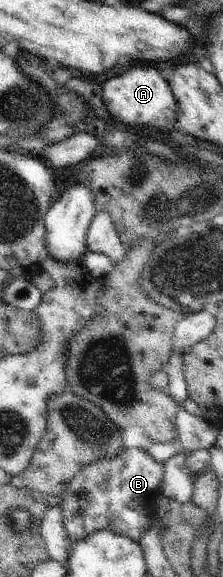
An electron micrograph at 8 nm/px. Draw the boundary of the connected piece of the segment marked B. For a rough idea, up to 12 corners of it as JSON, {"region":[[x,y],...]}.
{"region":[[122,449],[62,493],[73,542],[150,528],[164,462]]}

